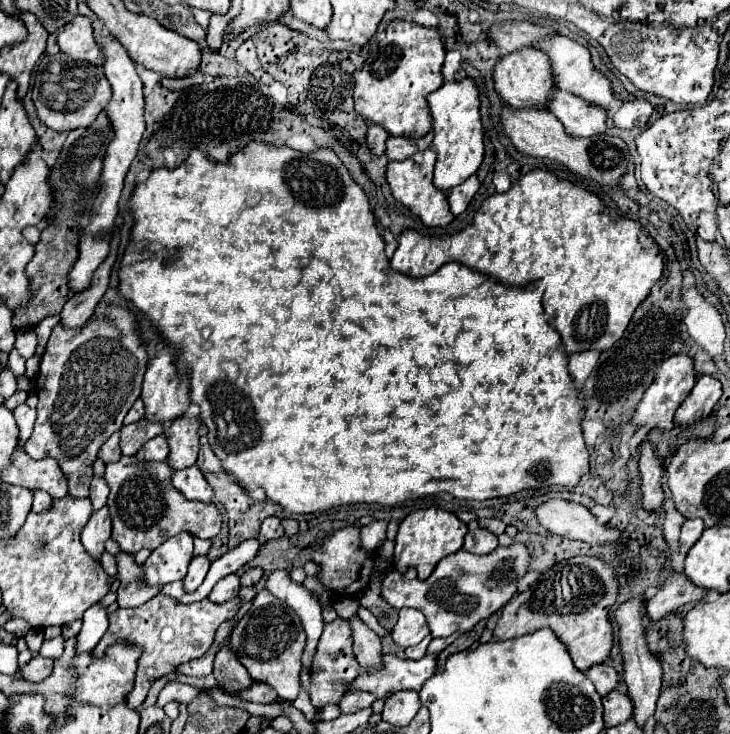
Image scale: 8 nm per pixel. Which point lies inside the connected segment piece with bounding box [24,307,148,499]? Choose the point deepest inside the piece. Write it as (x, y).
(77, 412)

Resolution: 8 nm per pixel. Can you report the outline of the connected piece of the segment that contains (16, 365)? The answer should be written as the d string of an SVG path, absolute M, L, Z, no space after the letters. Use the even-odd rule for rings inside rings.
M12 349L10 351L10 359L8 359L8 363L10 363L10 369L14 371L14 375L24 375L24 371L26 371L26 367L24 367L24 357L16 351L16 349Z

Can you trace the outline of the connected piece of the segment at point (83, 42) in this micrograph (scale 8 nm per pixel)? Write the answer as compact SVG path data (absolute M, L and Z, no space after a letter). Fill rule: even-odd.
M76 15L64 27L64 31L58 33L58 47L72 59L82 59L94 65L102 65L102 51L98 51L92 33L94 33L92 21L88 17Z

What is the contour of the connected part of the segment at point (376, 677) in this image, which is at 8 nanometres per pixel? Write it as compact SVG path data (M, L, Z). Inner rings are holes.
M384 655L384 669L376 673L360 675L352 681L350 691L370 691L382 699L388 691L396 693L402 689L420 691L422 685L436 673L436 655L424 655L418 661L398 659L396 655Z

